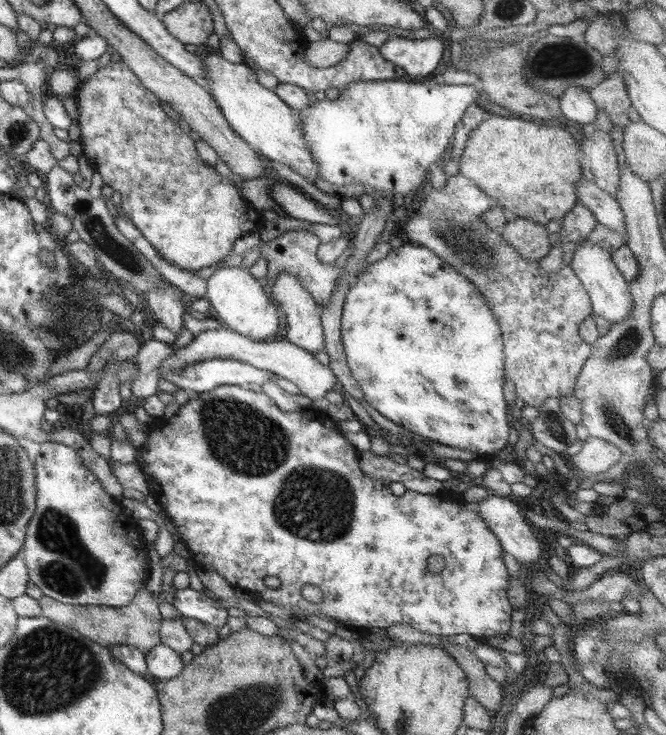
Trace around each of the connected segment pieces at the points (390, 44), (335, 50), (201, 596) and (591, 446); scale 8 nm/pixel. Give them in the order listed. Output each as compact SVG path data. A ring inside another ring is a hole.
M441 36L425 40L392 37L379 50L385 60L406 71L407 79L426 77L440 64L446 41Z
M329 37L312 42L305 51L307 62L319 69L328 69L331 66L339 64L348 57L352 50L352 44L342 44L342 42L334 42Z
M191 588L180 589L176 592L173 605L179 614L199 620L209 626L220 628L227 624L227 607L208 597L202 591Z
M589 436L581 443L581 450L571 456L568 464L584 476L592 477L606 472L622 459L622 451L605 440Z

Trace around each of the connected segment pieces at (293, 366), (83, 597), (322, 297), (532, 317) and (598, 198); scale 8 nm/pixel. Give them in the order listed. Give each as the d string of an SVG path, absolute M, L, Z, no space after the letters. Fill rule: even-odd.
M224 326L218 329L201 331L197 336L194 336L187 346L174 351L168 357L168 360L160 363L157 372L159 377L162 374L170 376L170 374L178 374L180 370L184 370L186 366L190 366L190 364L194 364L196 361L225 358L238 359L256 368L278 374L280 378L285 378L296 384L301 394L308 396L312 401L324 397L328 391L336 386L336 380L338 379L330 367L322 365L316 359L314 353L292 344L288 339L254 342L248 337L224 328Z
M43 442L36 455L35 514L26 530L23 558L30 582L42 589L43 596L80 606L128 606L136 592L145 586L148 548L138 532L138 524L126 515L119 500L102 488L96 475L82 462L74 448L60 442Z
M302 229L284 232L277 238L263 244L260 247L260 253L262 257L268 259L268 274L263 280L267 295L273 292L272 284L278 278L278 274L288 272L302 284L303 288L312 296L314 301L320 304L322 309L324 309L324 306L328 306L328 302L330 302L333 293L336 291L336 280L342 274L342 267L336 267L333 263L326 264L318 259L316 250L320 243L320 239L316 234Z
M458 173L450 176L443 188L432 187L422 198L422 205L402 229L405 241L429 248L434 254L445 260L454 270L473 284L496 317L504 344L504 374L507 380L514 382L516 394L526 405L540 408L546 398L564 397L573 394L576 379L583 364L592 352L593 345L586 343L580 336L580 323L593 313L593 307L582 281L574 273L570 264L548 273L540 268L539 261L524 259L502 235L488 227L480 216L491 208L499 206L496 199L490 198L474 181Z
M584 177L576 182L576 195L578 202L588 207L600 224L604 224L611 231L619 232L626 239L626 217L614 195Z

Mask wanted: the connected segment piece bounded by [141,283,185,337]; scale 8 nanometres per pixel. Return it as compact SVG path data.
M170 283L170 285L173 288L168 291L159 289L158 291L144 293L141 296L155 323L159 321L177 337L180 330L184 328L185 311L182 302L177 300L178 288L174 284Z

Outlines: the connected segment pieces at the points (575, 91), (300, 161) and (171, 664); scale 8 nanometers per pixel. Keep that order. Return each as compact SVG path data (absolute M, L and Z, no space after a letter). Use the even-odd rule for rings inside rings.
M570 86L558 100L560 110L568 120L590 125L596 120L597 106L589 92L580 86Z
M210 54L203 59L207 68L207 82L211 96L219 104L226 122L246 143L257 150L265 160L276 161L292 168L305 179L316 180L318 164L306 139L302 138L302 125L298 121L299 111L258 83L257 74L244 62L232 64L222 56Z
M157 644L145 654L148 674L160 681L178 676L184 668L184 662L179 655L165 644Z

